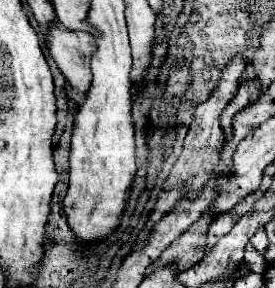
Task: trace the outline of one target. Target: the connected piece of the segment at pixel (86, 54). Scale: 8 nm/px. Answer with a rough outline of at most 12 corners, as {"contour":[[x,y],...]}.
{"contour":[[53,20],[45,44],[67,84],[85,94],[95,38]]}

